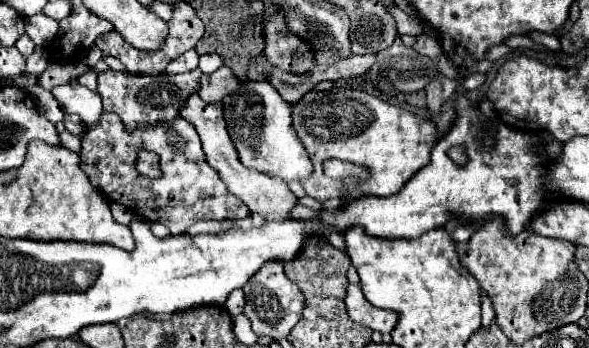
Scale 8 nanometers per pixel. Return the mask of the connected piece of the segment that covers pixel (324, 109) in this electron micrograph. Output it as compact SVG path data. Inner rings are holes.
M337 88L331 90L311 90L297 104L293 104L293 126L297 136L305 144L309 158L315 166L307 180L301 180L307 196L325 202L329 198L373 194L373 196L393 196L397 194L423 166L431 160L431 150L437 136L437 124L421 118L399 104L381 100L359 88ZM337 158L353 164L363 164L371 168L371 178L355 188L353 182L337 182L323 174L323 160Z

